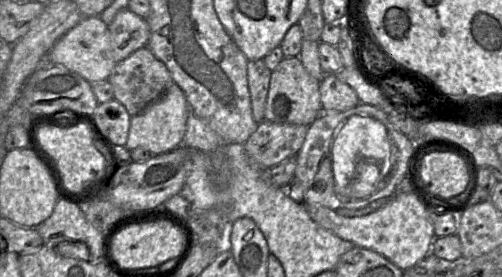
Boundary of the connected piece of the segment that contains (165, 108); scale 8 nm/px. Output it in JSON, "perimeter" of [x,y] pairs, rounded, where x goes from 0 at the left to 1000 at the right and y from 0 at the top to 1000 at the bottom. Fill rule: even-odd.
{"perimeter":[[[345,300],[311,365],[297,375],[273,415],[261,419],[255,502],[249,534],[259,549],[275,531],[319,560],[349,542],[363,523],[371,477],[378,386],[363,321]]]}

